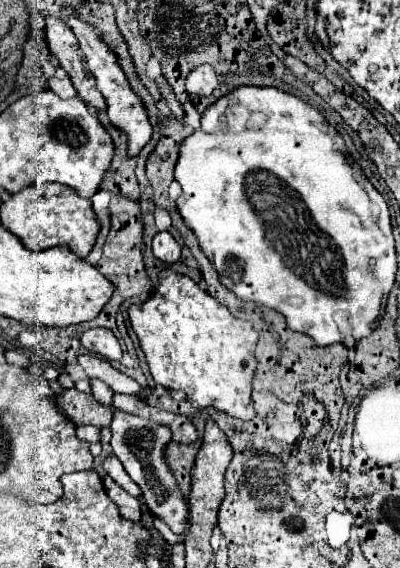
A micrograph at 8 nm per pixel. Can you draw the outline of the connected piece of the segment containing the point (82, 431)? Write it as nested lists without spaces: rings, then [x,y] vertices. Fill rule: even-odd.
[[[78,426],[76,428],[76,436],[88,444],[98,444],[100,442],[100,430],[94,426]]]

